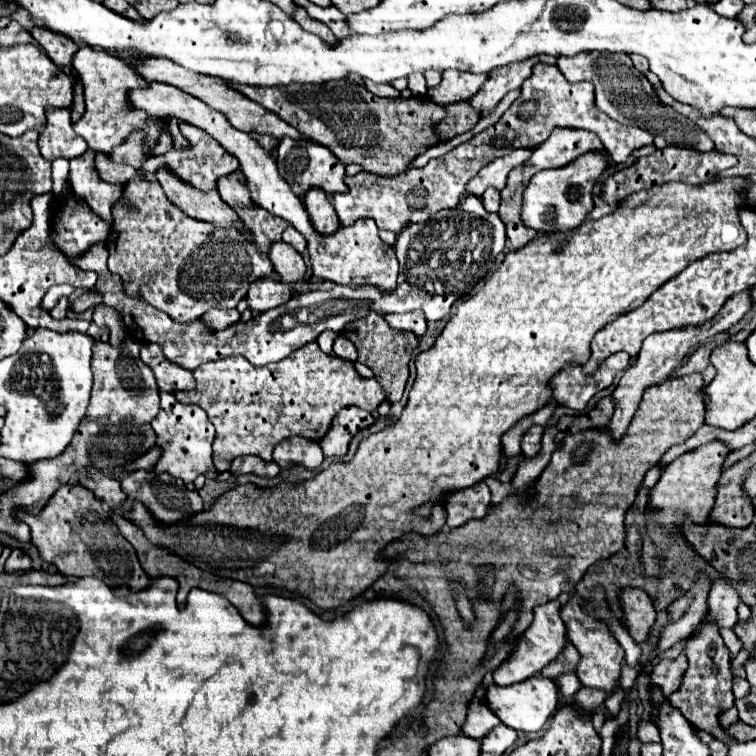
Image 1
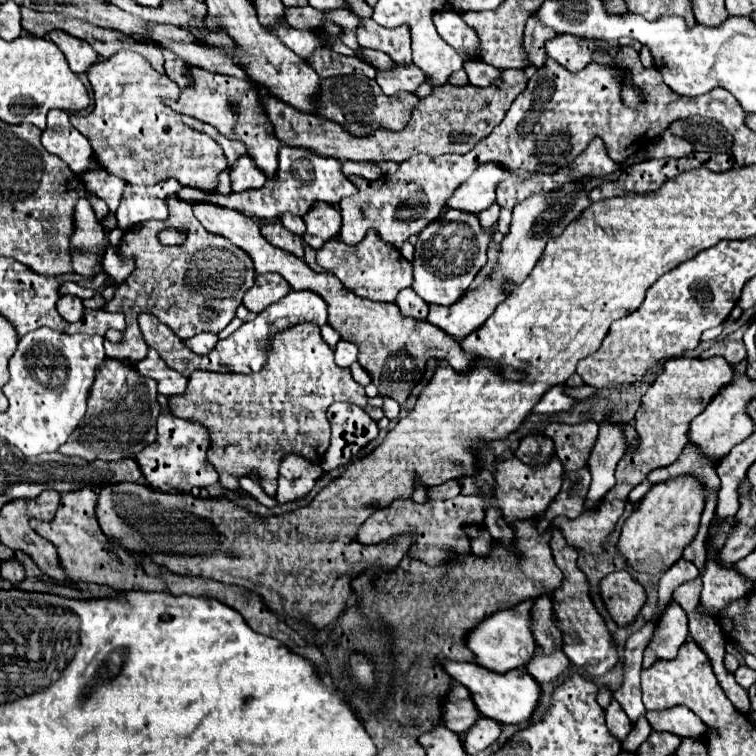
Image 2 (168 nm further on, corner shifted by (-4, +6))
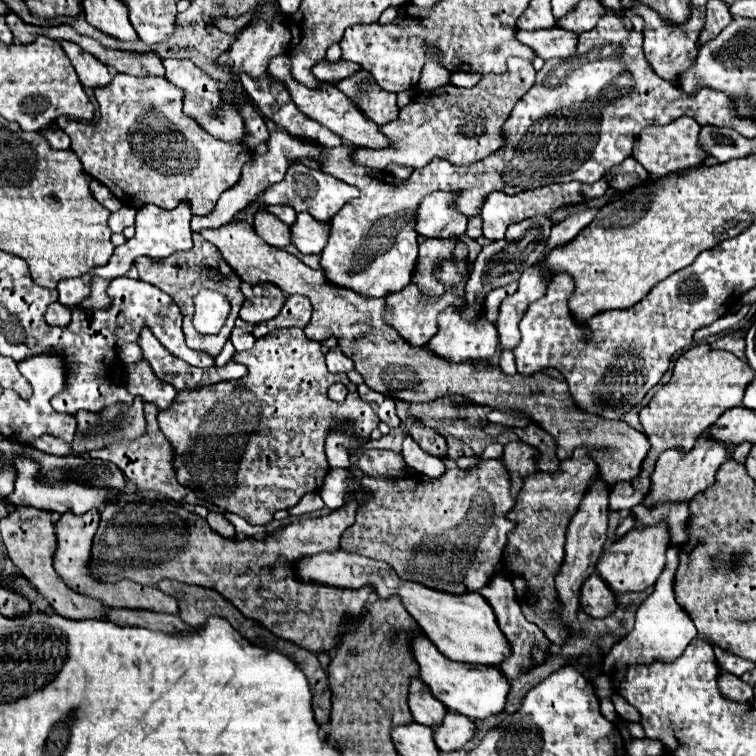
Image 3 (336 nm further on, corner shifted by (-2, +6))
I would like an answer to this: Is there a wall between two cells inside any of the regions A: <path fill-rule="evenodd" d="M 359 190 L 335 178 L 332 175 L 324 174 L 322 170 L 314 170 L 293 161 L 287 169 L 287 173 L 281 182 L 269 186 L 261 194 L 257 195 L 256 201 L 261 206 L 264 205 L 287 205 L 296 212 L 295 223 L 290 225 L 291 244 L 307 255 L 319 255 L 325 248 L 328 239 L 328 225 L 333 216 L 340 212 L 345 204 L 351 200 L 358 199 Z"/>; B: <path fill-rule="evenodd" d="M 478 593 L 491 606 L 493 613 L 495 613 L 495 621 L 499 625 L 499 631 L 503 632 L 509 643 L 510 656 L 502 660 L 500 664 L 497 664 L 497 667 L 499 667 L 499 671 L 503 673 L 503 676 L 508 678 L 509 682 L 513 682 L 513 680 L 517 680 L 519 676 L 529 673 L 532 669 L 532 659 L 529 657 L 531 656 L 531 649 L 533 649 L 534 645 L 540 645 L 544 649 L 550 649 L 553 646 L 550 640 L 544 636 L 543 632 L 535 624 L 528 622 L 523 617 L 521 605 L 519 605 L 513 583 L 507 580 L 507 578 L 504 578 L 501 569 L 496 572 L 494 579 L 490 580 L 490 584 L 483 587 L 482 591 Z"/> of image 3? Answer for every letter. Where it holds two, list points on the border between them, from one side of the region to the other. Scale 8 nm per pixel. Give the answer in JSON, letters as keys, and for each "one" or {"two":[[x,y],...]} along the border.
{"A":{"two":[[296,213],[298,211],[307,211],[319,221],[325,221],[328,224]]},"B":"one"}

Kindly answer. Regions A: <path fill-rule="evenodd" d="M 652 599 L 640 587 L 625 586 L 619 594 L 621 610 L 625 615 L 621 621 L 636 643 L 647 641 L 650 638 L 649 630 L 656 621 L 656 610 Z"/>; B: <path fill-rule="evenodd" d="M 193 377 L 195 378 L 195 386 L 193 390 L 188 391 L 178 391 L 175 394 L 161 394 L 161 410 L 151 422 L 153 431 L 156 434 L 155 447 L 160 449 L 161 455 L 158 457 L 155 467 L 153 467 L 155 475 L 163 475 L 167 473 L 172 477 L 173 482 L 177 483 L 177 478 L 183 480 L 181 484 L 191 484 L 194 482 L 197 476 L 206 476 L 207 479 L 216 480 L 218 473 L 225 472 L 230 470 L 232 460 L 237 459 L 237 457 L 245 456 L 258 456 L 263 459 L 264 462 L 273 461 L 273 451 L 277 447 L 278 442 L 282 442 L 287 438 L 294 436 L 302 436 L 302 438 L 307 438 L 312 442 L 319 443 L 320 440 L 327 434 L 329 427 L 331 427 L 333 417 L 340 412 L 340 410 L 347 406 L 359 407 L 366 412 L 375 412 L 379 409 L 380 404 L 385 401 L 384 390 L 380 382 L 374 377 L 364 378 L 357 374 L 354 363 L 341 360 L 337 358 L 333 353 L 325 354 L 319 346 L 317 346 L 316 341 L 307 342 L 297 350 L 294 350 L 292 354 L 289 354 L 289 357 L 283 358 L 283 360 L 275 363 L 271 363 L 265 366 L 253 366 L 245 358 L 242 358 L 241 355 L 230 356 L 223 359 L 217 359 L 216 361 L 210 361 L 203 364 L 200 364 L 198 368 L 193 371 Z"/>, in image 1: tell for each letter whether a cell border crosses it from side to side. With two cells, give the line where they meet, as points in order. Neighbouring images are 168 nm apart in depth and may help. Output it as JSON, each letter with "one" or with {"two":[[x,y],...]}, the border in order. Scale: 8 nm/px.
{"A":"one","B":{"two":[[173,394],[183,403],[198,405],[214,427],[211,459],[217,473]]}}

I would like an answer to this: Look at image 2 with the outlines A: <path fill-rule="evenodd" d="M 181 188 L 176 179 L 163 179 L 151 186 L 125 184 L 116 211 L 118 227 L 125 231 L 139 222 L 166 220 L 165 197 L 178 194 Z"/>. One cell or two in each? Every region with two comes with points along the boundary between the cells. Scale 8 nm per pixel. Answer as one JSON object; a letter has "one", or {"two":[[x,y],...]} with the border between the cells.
{"A":"one"}

